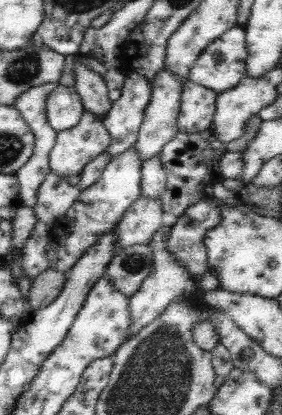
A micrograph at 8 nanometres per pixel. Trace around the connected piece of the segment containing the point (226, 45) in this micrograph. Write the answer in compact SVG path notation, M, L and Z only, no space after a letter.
M236 25L212 41L190 66L190 80L217 93L232 89L246 74L243 26Z

